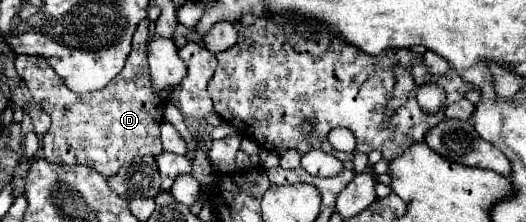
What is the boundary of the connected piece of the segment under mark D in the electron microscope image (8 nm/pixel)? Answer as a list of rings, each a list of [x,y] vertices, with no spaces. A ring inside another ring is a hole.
[[[144,19],[133,35],[133,47],[123,72],[119,72],[105,88],[85,96],[69,92],[63,80],[53,72],[53,68],[49,68],[47,60],[41,60],[41,56],[17,56],[17,74],[25,80],[37,106],[51,116],[51,128],[43,138],[45,160],[63,166],[83,164],[109,178],[137,156],[157,156],[163,152],[159,140],[159,120],[163,120],[163,108],[169,94],[165,92],[157,96],[149,88],[147,40],[149,21]]]

